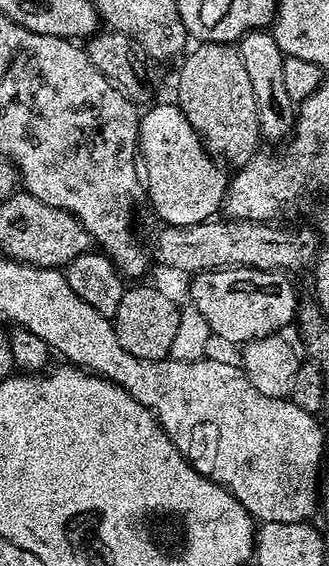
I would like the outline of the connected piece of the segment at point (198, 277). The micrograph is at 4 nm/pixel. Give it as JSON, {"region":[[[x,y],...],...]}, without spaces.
{"region":[[[220,267],[216,271],[197,271],[191,276],[192,299],[191,306],[206,317],[206,325],[212,330],[217,340],[225,339],[228,343],[247,345],[255,339],[265,339],[267,335],[283,332],[287,323],[296,318],[298,298],[287,274],[278,271],[259,271],[253,267]]]}

